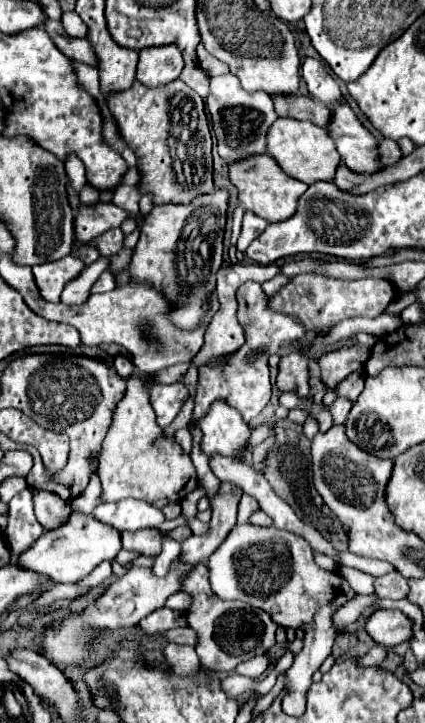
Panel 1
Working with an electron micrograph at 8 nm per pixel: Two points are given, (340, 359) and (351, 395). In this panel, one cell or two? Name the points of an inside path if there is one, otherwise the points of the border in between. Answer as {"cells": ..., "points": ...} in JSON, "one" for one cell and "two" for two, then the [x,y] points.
{"cells":"two","points":[[332,390],[341,381],[343,381],[345,377],[351,375],[351,373],[355,373],[355,371],[364,371]]}

